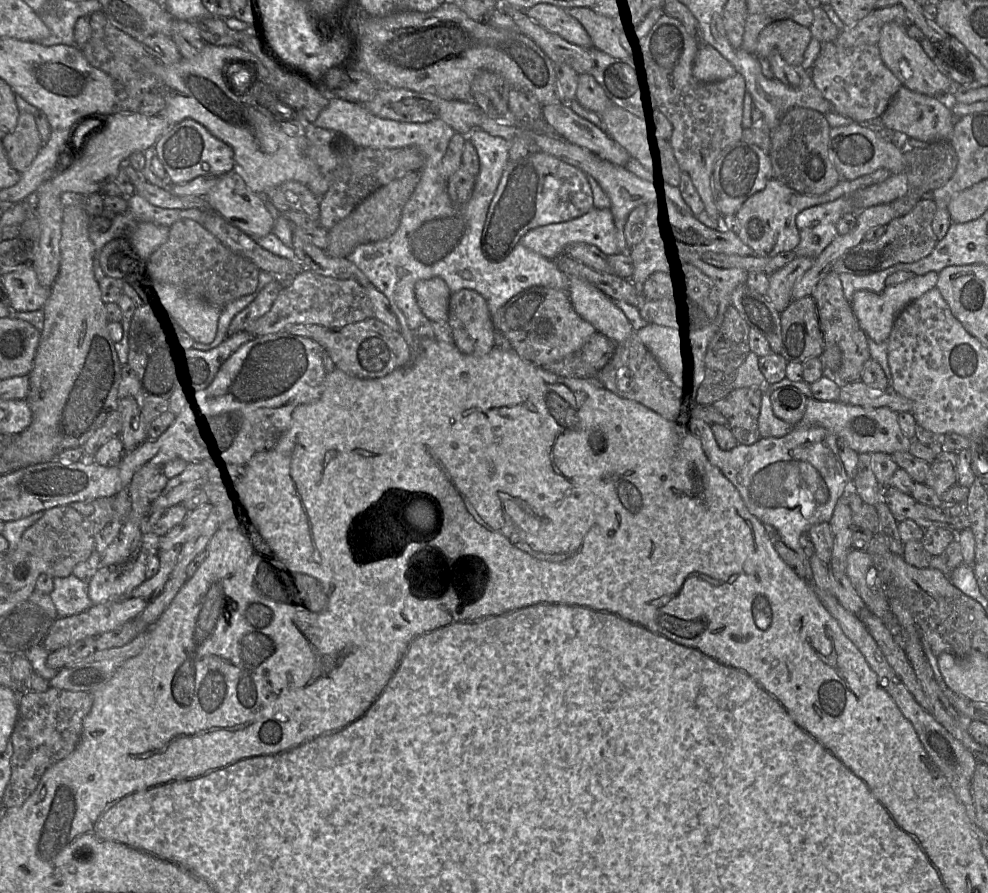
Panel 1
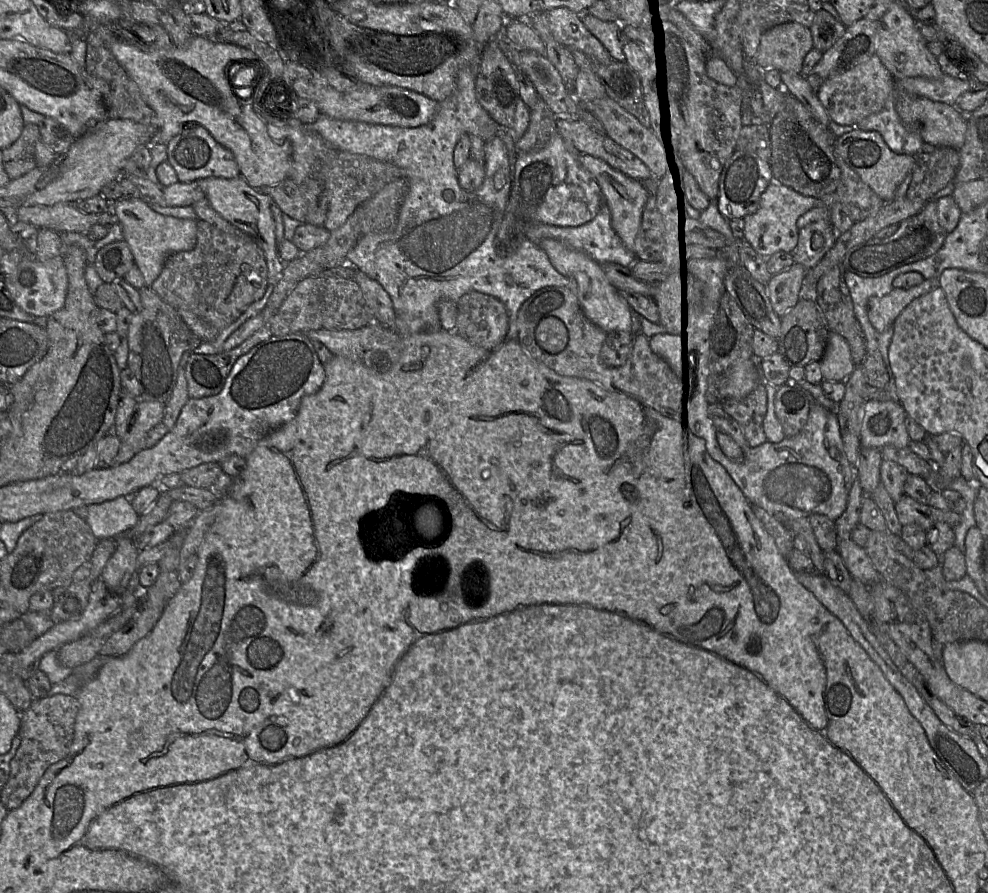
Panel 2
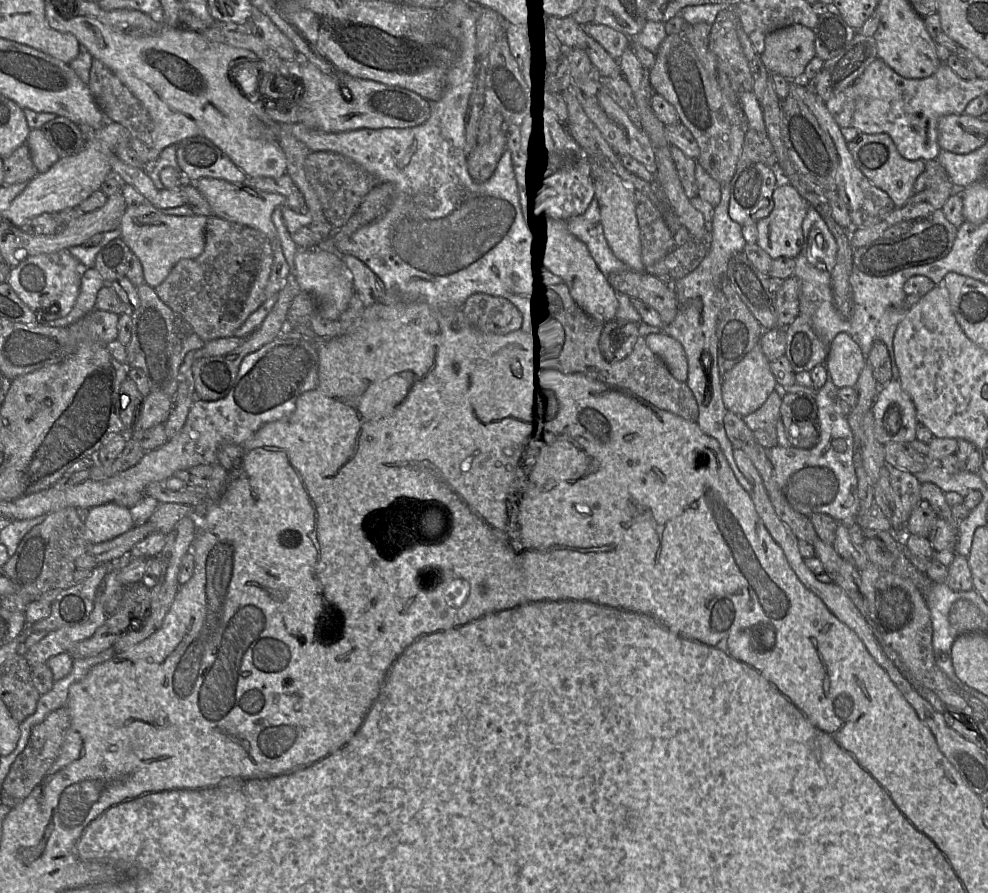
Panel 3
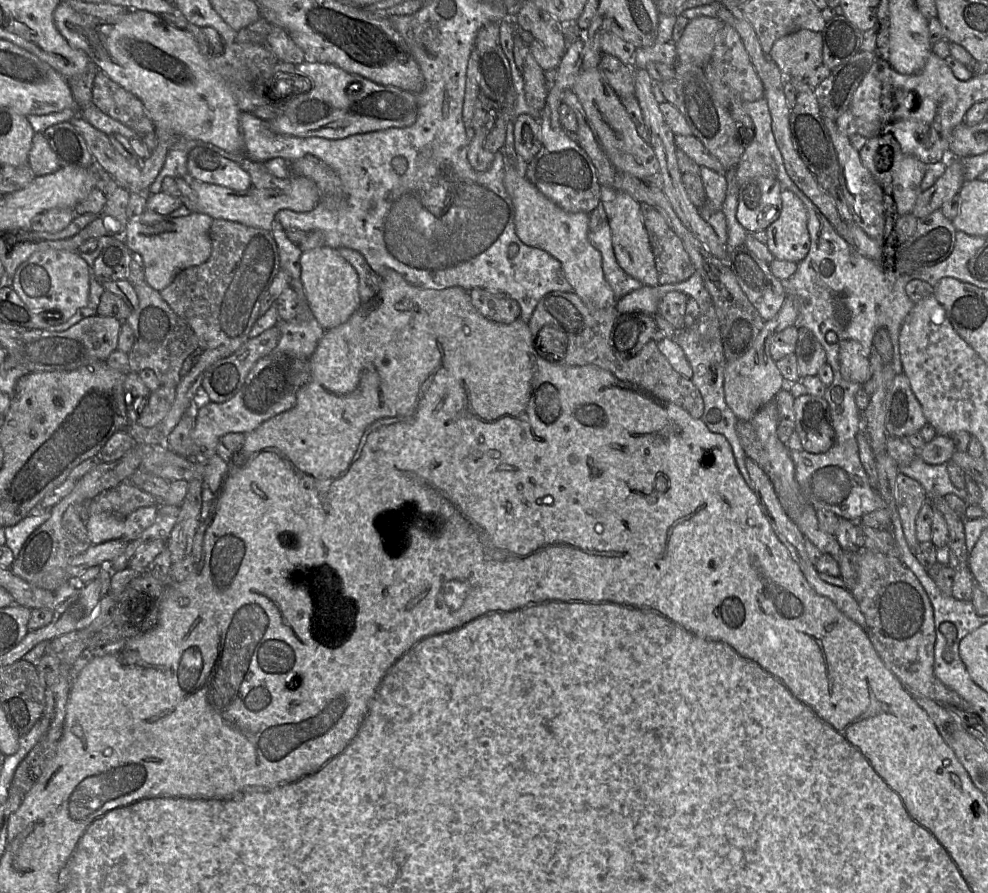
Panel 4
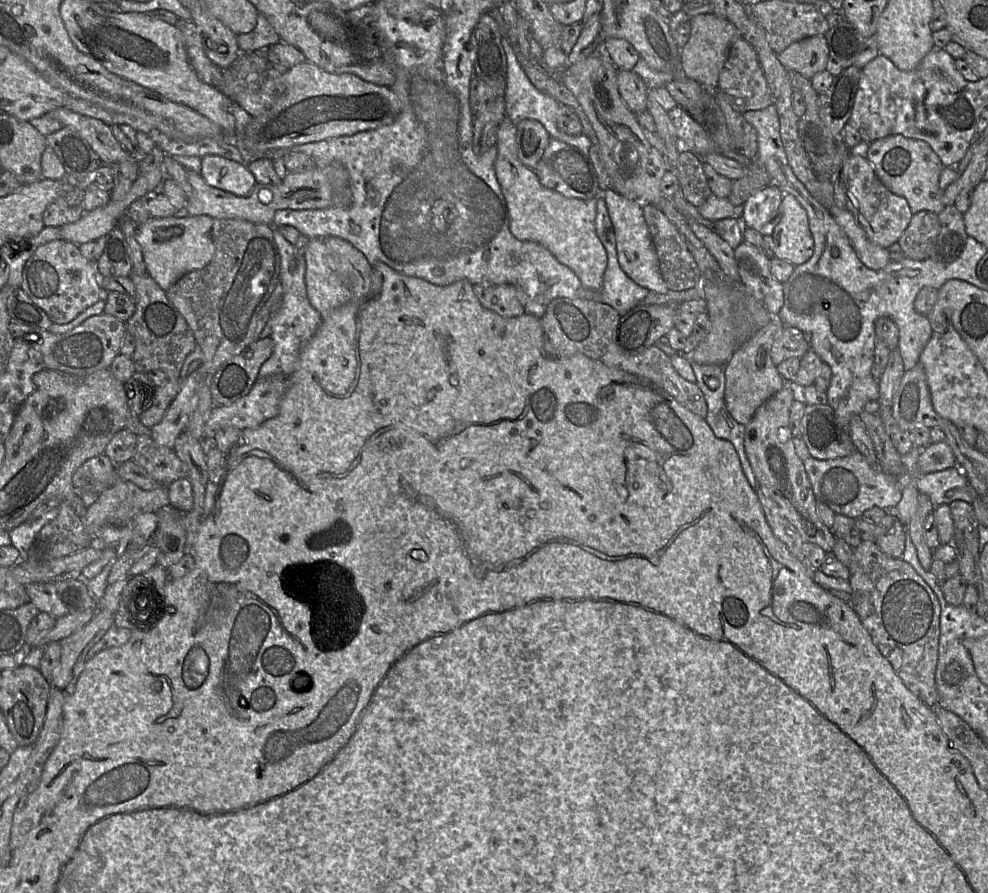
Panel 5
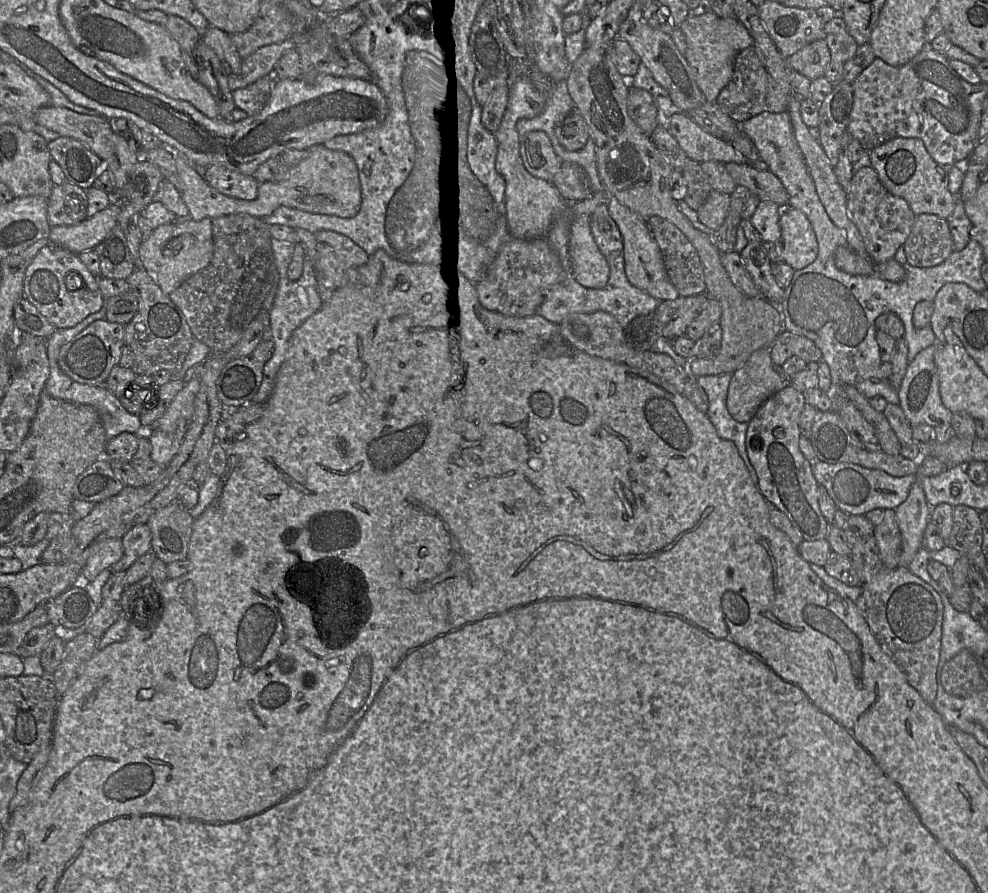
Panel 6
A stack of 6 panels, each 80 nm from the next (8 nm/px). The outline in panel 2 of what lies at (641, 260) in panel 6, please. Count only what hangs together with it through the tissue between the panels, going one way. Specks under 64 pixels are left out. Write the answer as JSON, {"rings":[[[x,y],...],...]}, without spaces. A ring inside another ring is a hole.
{"rings":[[[577,151],[577,156],[583,167],[588,170],[598,183],[601,193],[607,201],[611,213],[611,225],[625,247],[633,252],[642,212],[648,200],[648,193],[640,180],[632,179],[621,171],[610,166],[606,161]]]}

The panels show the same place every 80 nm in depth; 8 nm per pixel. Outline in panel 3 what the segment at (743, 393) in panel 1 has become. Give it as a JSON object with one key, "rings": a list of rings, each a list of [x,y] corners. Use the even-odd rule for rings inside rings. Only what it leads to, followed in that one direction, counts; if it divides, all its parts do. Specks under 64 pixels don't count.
{"rings":[[[778,387],[755,412],[742,417],[753,432],[756,441],[764,448],[779,446],[776,424],[780,420],[783,391]]]}

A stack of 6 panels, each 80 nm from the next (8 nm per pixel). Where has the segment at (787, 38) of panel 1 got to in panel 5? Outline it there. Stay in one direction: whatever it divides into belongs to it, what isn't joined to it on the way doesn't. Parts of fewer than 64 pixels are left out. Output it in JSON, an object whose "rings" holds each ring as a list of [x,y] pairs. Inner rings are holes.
{"rings":[[[811,36],[792,43],[778,54],[778,59],[788,71],[797,72],[810,80],[826,70],[828,56],[825,37]]]}

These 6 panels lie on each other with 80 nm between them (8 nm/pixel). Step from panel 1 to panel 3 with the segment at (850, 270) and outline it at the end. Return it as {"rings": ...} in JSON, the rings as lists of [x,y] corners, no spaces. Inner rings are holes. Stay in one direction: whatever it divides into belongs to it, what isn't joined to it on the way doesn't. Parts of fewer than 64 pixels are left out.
{"rings":[[[935,210],[928,216],[913,220],[911,229],[897,238],[880,238],[855,249],[853,267],[869,276],[885,277],[908,268],[931,264],[949,254],[956,234],[957,228],[946,219],[943,211]]]}

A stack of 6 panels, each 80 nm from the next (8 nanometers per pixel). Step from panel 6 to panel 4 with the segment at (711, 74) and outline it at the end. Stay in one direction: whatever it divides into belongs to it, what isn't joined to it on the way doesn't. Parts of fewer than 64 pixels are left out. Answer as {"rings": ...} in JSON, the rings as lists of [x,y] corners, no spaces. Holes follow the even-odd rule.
{"rings":[[[701,16],[690,20],[681,39],[676,42],[678,62],[703,68],[712,57],[715,36],[723,26],[716,17]]]}

